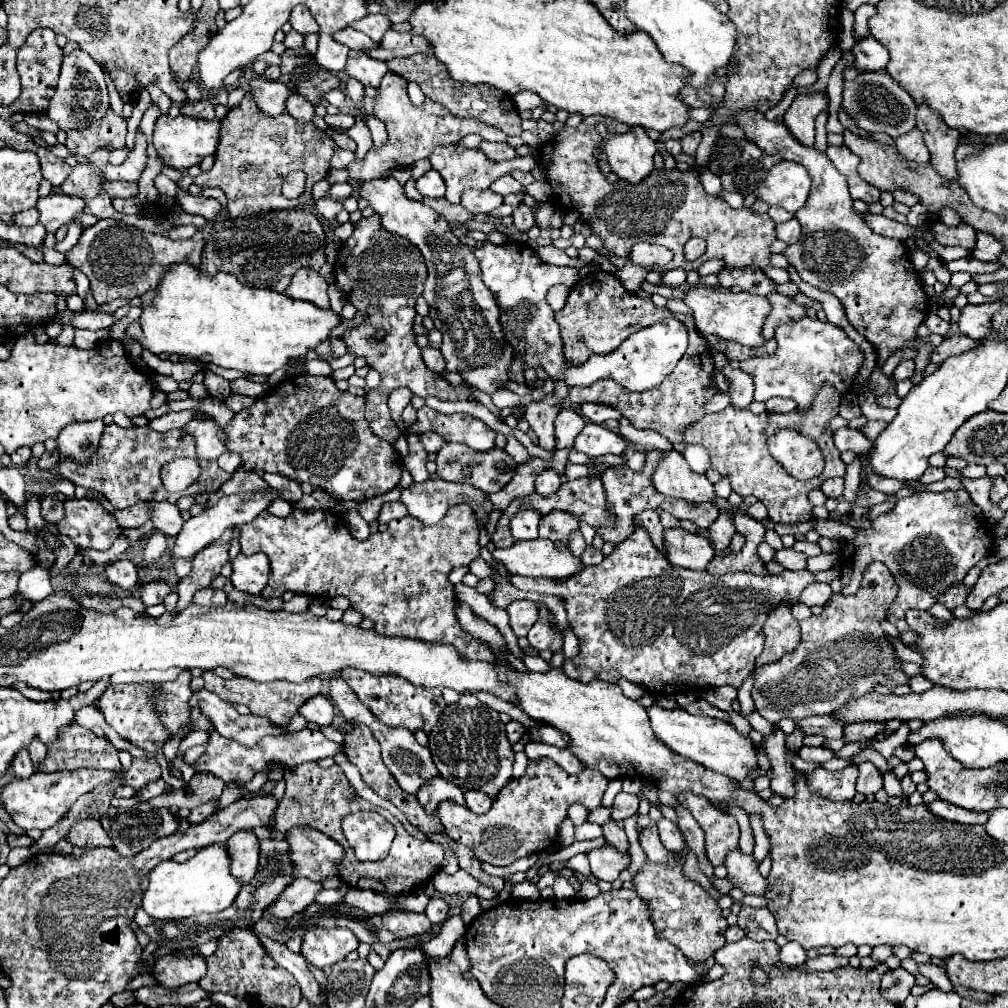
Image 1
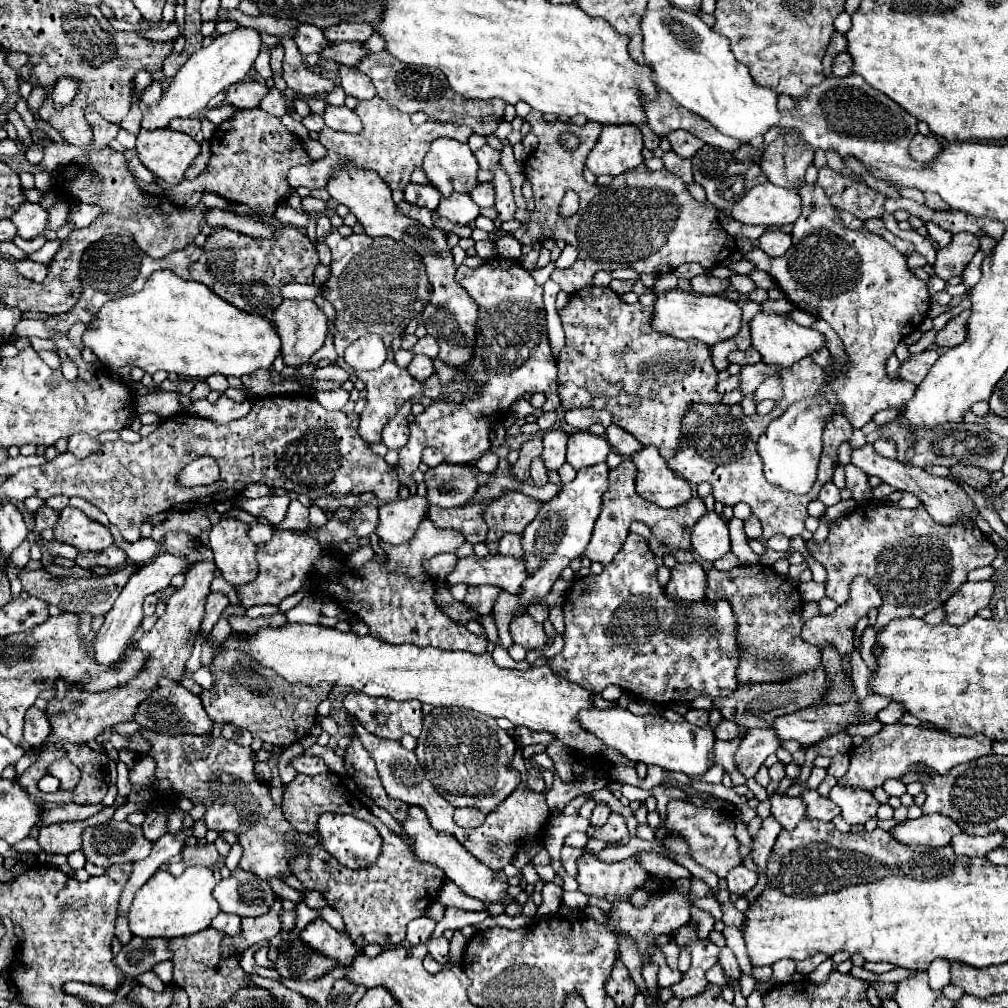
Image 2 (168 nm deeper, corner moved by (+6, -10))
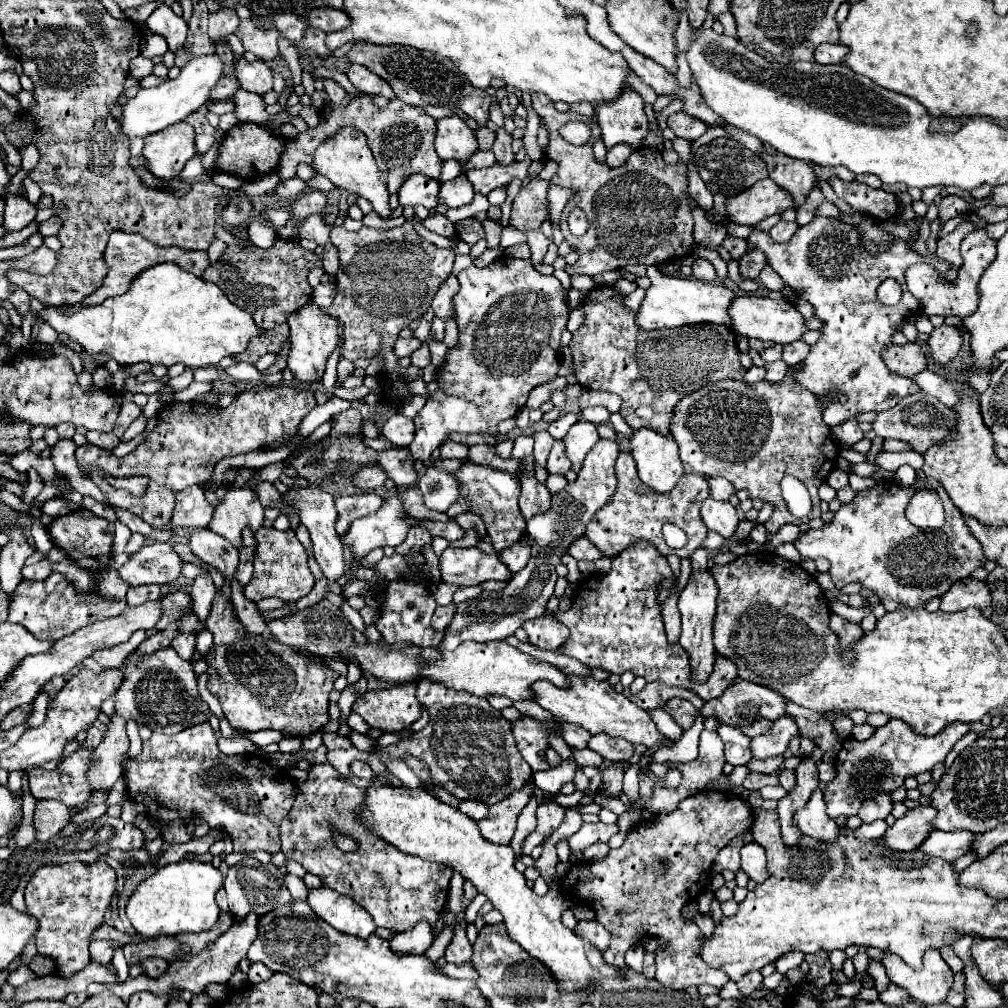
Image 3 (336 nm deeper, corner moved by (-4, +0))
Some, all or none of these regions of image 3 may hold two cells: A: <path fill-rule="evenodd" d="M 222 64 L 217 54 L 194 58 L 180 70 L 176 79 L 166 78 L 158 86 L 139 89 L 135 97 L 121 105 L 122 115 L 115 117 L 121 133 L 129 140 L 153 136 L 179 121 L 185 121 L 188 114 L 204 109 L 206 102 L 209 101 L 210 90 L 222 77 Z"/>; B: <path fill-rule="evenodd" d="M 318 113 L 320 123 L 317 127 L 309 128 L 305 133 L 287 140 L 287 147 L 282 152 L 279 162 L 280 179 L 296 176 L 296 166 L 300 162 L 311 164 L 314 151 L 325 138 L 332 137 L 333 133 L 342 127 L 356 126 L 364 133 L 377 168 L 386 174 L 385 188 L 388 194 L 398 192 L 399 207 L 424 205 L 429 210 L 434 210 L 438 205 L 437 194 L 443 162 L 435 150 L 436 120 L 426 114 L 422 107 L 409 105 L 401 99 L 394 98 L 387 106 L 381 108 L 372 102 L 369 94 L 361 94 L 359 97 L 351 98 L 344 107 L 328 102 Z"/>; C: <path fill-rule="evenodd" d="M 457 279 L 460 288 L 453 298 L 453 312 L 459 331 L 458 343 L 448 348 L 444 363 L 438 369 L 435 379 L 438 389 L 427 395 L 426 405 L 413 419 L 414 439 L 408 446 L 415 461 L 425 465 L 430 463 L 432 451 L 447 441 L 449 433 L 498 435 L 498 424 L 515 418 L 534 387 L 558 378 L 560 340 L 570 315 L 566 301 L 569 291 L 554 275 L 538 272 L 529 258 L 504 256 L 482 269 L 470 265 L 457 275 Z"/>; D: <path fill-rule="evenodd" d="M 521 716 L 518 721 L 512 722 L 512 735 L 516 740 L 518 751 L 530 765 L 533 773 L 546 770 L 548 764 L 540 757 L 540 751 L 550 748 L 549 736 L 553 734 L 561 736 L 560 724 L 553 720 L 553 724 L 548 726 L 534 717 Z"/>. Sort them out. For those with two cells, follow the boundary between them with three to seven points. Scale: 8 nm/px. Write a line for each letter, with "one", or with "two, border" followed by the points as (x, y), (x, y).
A: one
B: two, border (438, 181), (425, 174), (416, 172), (408, 176), (401, 183), (397, 189), (398, 191)
C: one
D: one

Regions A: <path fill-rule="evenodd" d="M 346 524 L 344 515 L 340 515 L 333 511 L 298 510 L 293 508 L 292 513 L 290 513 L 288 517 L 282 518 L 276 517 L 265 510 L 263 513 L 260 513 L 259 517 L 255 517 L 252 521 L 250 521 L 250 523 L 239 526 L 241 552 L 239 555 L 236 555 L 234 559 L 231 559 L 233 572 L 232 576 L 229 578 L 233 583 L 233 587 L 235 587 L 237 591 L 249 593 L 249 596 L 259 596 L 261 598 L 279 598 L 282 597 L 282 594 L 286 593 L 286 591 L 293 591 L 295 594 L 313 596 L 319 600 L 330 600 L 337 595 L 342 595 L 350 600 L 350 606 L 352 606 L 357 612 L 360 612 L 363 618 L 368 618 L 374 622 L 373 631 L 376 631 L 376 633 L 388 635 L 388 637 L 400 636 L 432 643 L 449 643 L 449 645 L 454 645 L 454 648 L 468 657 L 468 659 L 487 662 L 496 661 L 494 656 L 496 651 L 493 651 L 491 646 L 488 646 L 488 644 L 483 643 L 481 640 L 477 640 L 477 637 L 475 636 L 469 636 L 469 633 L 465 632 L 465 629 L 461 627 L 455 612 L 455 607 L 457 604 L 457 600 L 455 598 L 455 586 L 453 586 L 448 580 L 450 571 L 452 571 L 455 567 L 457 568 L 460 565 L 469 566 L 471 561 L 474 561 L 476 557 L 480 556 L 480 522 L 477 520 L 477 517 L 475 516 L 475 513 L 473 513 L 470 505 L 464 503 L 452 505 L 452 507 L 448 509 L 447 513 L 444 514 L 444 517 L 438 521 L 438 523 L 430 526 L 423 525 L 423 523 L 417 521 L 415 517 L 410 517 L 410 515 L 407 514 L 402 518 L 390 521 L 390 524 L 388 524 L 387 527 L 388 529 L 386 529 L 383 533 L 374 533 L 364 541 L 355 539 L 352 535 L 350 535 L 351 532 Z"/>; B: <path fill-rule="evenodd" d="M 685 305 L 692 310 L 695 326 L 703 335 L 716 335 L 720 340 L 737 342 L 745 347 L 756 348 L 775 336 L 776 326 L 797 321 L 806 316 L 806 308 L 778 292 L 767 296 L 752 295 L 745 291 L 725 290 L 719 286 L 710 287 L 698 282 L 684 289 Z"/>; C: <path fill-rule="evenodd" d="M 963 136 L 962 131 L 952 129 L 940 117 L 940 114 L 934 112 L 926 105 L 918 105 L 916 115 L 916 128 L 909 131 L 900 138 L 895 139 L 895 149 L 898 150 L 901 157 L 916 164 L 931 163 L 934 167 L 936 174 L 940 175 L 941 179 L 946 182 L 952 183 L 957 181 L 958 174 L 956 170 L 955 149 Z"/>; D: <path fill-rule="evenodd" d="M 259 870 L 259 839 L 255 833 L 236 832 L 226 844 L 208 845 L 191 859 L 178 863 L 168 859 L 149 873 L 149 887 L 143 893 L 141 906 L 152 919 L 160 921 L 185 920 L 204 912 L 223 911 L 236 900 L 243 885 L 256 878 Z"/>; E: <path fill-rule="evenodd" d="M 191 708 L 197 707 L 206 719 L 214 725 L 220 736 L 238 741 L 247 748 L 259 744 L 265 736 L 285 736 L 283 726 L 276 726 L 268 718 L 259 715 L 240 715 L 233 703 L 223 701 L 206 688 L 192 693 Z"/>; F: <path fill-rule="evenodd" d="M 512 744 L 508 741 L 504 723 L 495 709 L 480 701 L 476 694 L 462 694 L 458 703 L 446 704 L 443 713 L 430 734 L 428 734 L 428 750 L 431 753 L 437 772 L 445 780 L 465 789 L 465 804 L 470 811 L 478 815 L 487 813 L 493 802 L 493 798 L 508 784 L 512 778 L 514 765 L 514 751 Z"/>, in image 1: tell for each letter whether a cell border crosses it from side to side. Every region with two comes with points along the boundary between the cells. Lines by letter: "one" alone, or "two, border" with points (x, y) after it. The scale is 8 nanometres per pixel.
A: two, border (241, 552), (245, 554), (262, 552), (268, 559), (270, 571), (267, 582), (259, 596)
B: two, border (767, 296), (770, 311), (766, 315), (761, 328), (762, 338), (765, 341)
C: two, border (916, 128), (922, 133), (924, 144), (929, 151), (929, 161)
D: two, border (226, 844), (227, 857), (230, 860), (229, 872), (242, 885)
E: one
F: two, border (466, 791), (470, 789), (480, 790), (492, 798)

